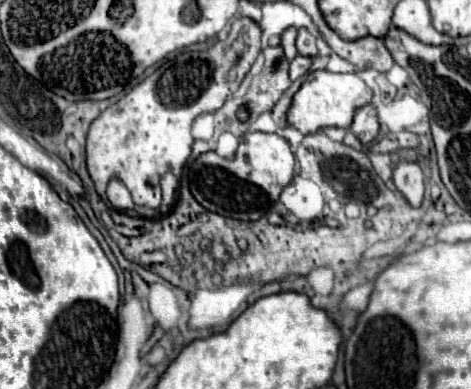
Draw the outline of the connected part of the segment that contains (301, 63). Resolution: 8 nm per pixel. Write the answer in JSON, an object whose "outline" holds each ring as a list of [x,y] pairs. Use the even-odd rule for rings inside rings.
{"outline":[[[296,55],[296,59],[290,63],[290,79],[296,81],[298,77],[302,77],[304,73],[308,73],[310,65],[312,65],[312,57],[304,57],[304,55]]]}

